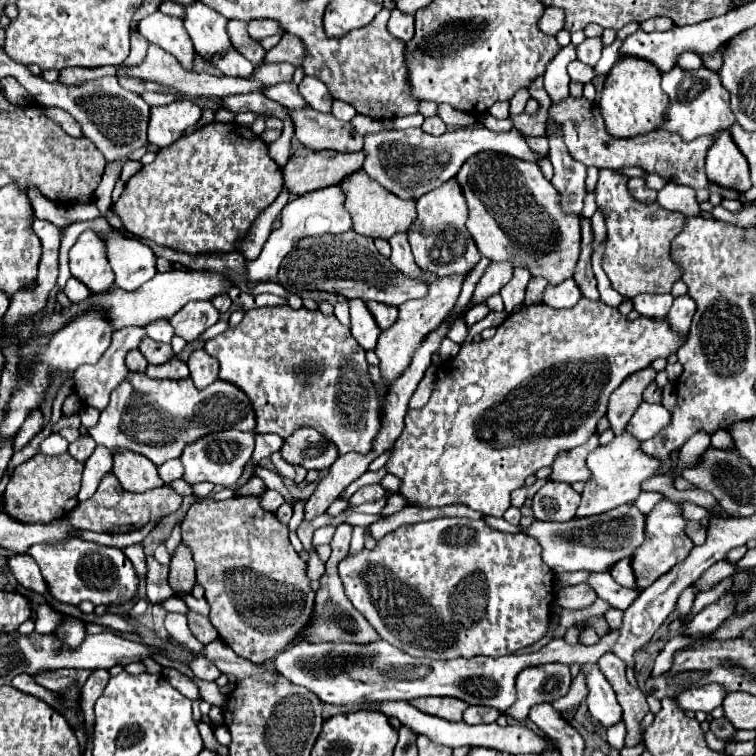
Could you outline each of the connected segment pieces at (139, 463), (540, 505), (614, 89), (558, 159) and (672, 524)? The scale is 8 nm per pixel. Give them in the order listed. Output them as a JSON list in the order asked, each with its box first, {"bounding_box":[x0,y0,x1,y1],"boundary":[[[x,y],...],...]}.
[{"bounding_box":[111,450,163,492],"boundary":[[[131,450],[113,452],[111,472],[119,478],[121,486],[129,492],[145,492],[145,490],[163,486],[157,466],[151,460],[147,460],[145,456],[131,452]]]},{"bounding_box":[533,482,581,520],"boundary":[[[545,482],[541,490],[533,496],[533,516],[537,520],[571,520],[579,508],[581,494],[577,494],[569,484]]]},{"bounding_box":[599,58,669,138],"boundary":[[[639,58],[619,60],[605,78],[599,110],[605,120],[605,128],[613,138],[635,138],[653,132],[665,124],[669,108],[669,96],[661,90],[661,74],[651,62]]]},{"bounding_box":[547,122,585,216],"boundary":[[[555,122],[549,124],[547,138],[551,144],[549,160],[555,168],[555,176],[551,178],[551,184],[561,194],[561,200],[559,200],[561,210],[565,214],[579,216],[583,210],[583,200],[585,200],[585,166],[571,158],[569,150],[563,144],[559,124]]]},{"bounding_box":[631,500,693,590],"boundary":[[[661,500],[653,508],[653,512],[645,518],[645,542],[641,544],[641,548],[637,548],[631,554],[631,566],[633,566],[633,572],[635,572],[637,588],[645,590],[659,576],[667,574],[677,562],[687,558],[687,554],[693,548],[693,542],[685,536],[683,528],[685,528],[685,518],[681,516],[681,508],[679,508],[679,504],[669,502],[669,500]]]}]

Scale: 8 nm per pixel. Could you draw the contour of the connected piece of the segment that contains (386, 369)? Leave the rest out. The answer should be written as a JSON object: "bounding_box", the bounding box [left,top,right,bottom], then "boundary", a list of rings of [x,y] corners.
{"bounding_box":[375,274,467,400],"boundary":[[[451,274],[451,276],[443,276],[443,278],[433,280],[429,284],[429,292],[423,298],[409,300],[409,302],[401,304],[397,322],[391,328],[381,332],[377,348],[375,348],[375,354],[381,360],[381,374],[385,378],[385,384],[377,386],[381,392],[381,400],[383,400],[389,384],[409,366],[409,360],[411,360],[415,348],[421,346],[421,340],[425,340],[425,336],[429,332],[433,332],[433,328],[437,328],[441,324],[441,320],[445,320],[445,316],[453,310],[457,298],[461,294],[461,286],[463,286],[465,278],[467,278],[467,274]]]}

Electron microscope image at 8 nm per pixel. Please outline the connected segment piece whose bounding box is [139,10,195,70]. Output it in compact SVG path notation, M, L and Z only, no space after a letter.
M161 10L149 14L139 22L139 32L151 42L177 56L185 70L193 68L193 44L183 25L182 19L167 16Z

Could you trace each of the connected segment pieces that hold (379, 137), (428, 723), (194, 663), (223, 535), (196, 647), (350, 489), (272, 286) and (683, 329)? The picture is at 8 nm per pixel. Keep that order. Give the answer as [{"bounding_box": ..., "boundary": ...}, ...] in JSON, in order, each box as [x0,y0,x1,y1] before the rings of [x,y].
[{"bounding_box":[365,126,543,200],"boundary":[[[469,126],[469,128],[455,128],[445,132],[443,136],[429,136],[421,128],[407,128],[407,130],[385,130],[379,134],[365,136],[365,172],[377,180],[385,190],[393,192],[403,200],[419,200],[423,194],[439,188],[447,180],[457,174],[461,164],[477,154],[477,152],[503,152],[527,162],[537,162],[543,156],[529,152],[525,138],[517,132],[489,132],[483,126]]]},{"bounding_box":[367,702,551,754],"boundary":[[[393,702],[393,704],[367,704],[371,708],[381,710],[385,716],[389,718],[397,718],[403,726],[409,726],[411,730],[427,736],[433,742],[457,748],[457,746],[481,746],[481,748],[493,748],[499,752],[507,752],[507,754],[525,754],[525,752],[533,752],[539,754],[541,750],[545,750],[551,742],[539,738],[533,730],[529,730],[523,724],[515,724],[515,726],[499,726],[499,724],[479,724],[479,726],[469,726],[465,722],[449,722],[449,720],[441,720],[437,716],[429,716],[419,712],[417,708],[413,708],[411,704],[405,702]]]},{"bounding_box":[189,656,221,682],"boundary":[[[195,656],[195,660],[191,660],[189,668],[193,670],[193,674],[201,680],[209,680],[209,682],[215,682],[221,672],[217,672],[217,668],[213,668],[213,664],[209,664],[209,660],[201,658],[201,656]]]},{"bounding_box":[181,496,315,664],"boundary":[[[233,496],[233,498],[221,500],[221,502],[217,502],[213,498],[205,498],[201,502],[195,502],[189,508],[189,512],[185,514],[185,518],[181,522],[181,530],[183,530],[183,544],[187,544],[193,550],[193,558],[195,558],[195,566],[197,566],[197,578],[199,578],[199,584],[205,588],[205,600],[211,606],[211,614],[209,614],[211,624],[217,628],[217,632],[225,644],[229,644],[239,656],[243,656],[255,664],[261,664],[263,660],[275,658],[279,652],[289,648],[297,636],[301,636],[305,626],[311,622],[313,610],[315,610],[315,592],[311,590],[311,582],[307,578],[307,562],[301,560],[301,556],[293,550],[293,546],[289,542],[289,530],[275,518],[273,512],[265,512],[259,506],[259,496]]]},{"bounding_box":[165,612,205,652],"boundary":[[[177,612],[167,614],[165,626],[167,626],[167,630],[169,630],[169,636],[171,636],[173,640],[177,640],[179,644],[187,646],[191,652],[199,652],[199,650],[205,648],[197,638],[191,636],[189,626],[187,626],[187,616],[185,616],[185,614],[177,614]]]},{"bounding_box":[341,467,387,499],"boundary":[[[385,467],[379,469],[378,471],[371,472],[367,471],[365,474],[363,474],[360,478],[358,478],[356,481],[351,483],[342,493],[341,498],[342,499],[349,499],[359,488],[379,483],[381,481],[381,478],[387,474],[387,471],[385,470]]]},{"bounding_box":[250,281,288,297],"boundary":[[[267,281],[258,283],[253,289],[250,290],[251,294],[271,293],[281,297],[285,297],[288,292],[279,283]]]},{"bounding_box":[667,296,697,334],"boundary":[[[679,296],[679,298],[675,298],[667,320],[671,322],[671,326],[673,326],[675,332],[687,334],[695,310],[697,310],[697,304],[695,304],[695,300],[691,296]]]}]

